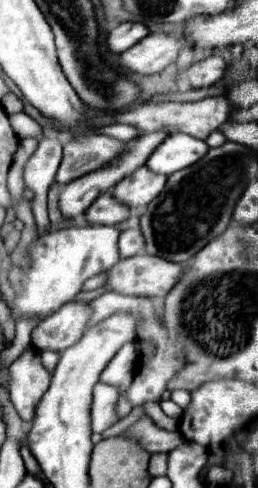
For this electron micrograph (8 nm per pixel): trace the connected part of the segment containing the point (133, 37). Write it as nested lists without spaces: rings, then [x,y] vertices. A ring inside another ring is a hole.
[[[123,22],[117,28],[107,32],[107,48],[113,54],[121,54],[127,48],[131,48],[133,44],[137,44],[141,38],[145,38],[149,34],[147,26],[141,22]]]

